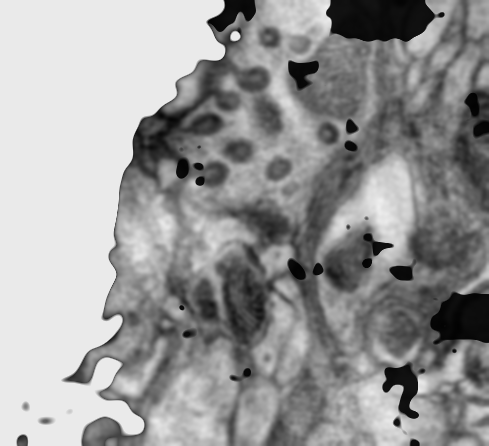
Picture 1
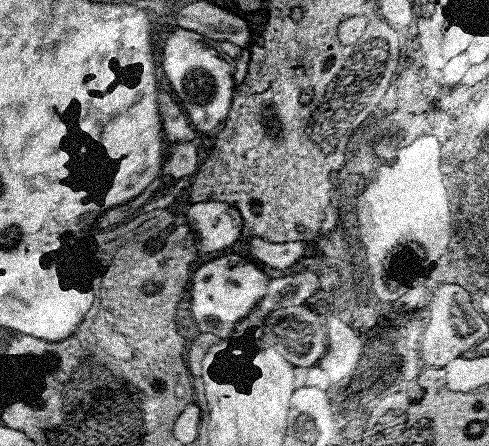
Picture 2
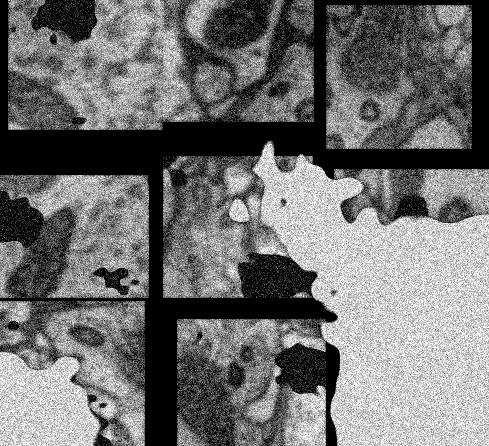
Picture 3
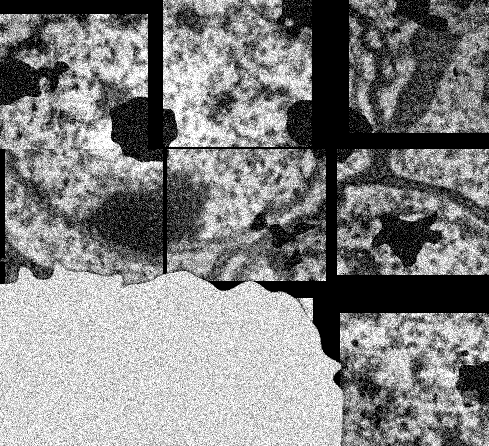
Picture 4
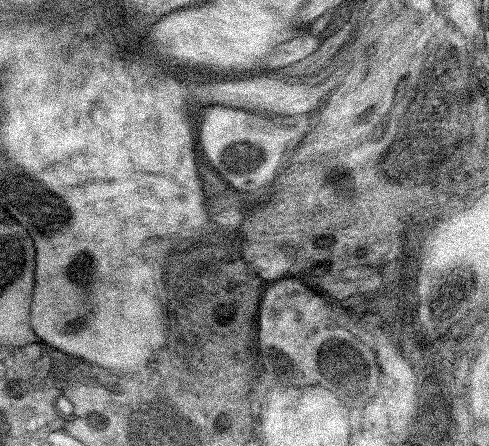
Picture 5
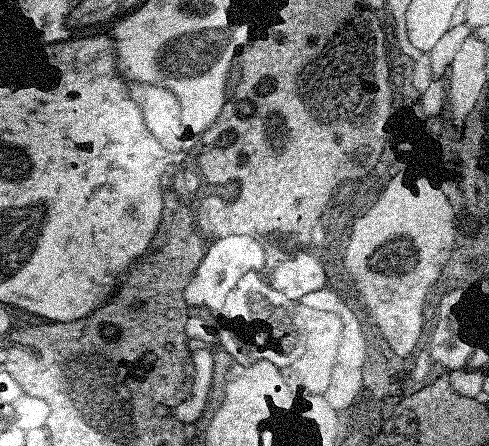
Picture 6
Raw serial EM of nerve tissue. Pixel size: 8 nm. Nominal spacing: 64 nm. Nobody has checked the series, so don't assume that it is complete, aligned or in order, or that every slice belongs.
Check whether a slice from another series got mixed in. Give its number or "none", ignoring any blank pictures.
4

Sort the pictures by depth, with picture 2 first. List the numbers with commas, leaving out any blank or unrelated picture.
2, 5, 3, 1, 6

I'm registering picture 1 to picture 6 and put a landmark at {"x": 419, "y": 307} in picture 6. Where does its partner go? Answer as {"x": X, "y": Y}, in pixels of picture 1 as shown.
{"x": 361, "y": 320}

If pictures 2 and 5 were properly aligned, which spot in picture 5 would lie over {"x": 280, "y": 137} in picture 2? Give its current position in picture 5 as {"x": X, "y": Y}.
{"x": 348, "y": 177}

